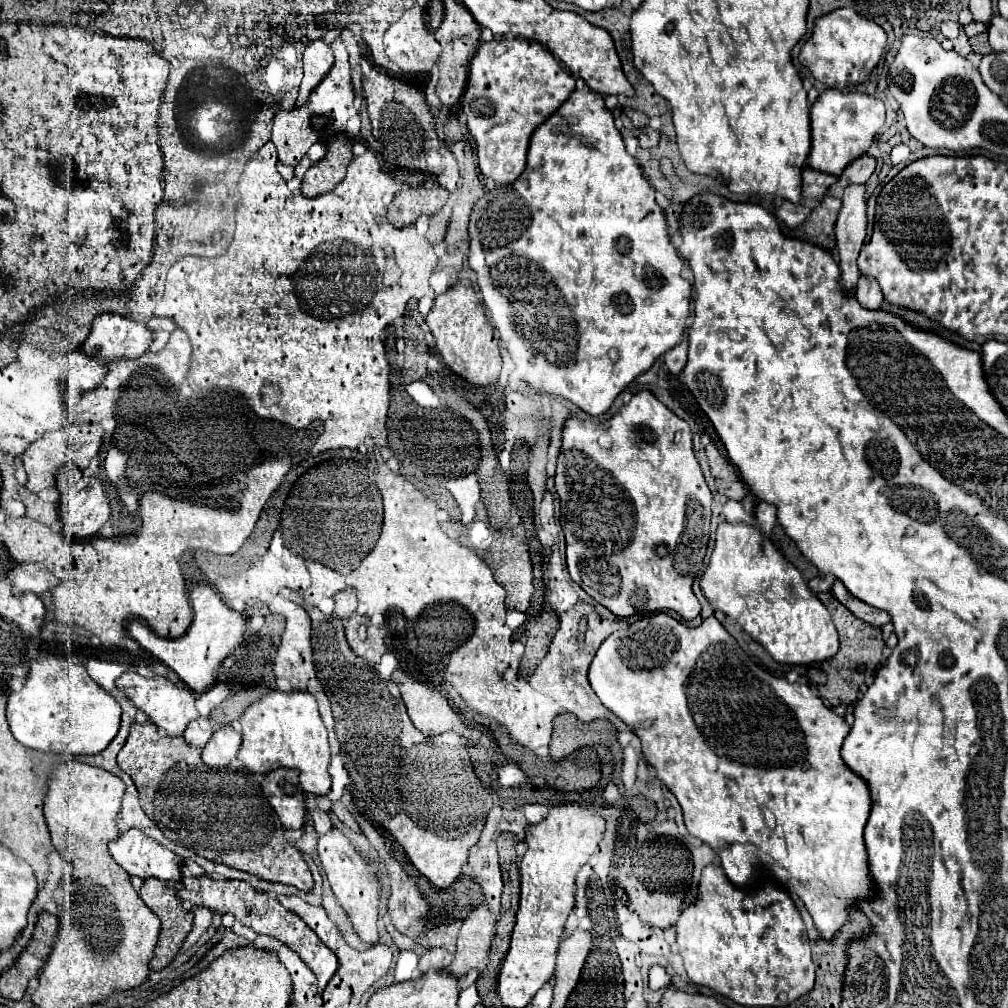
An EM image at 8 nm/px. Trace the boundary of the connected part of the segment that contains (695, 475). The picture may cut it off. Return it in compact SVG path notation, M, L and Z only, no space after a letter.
M650 391L636 393L630 403L626 403L614 417L606 421L582 421L572 417L566 421L562 431L562 451L558 457L556 469L556 491L562 503L560 525L566 535L566 563L572 579L600 605L610 609L616 617L630 617L636 613L654 613L654 611L672 611L686 621L692 621L700 615L700 603L692 593L694 577L704 569L704 555L708 547L708 533L710 533L710 507L712 507L712 493L706 485L702 469L692 451L692 433L684 419L674 415L666 405L662 405Z

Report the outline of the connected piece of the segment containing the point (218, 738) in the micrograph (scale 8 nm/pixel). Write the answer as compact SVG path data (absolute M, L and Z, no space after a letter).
M226 725L218 729L206 743L206 747L202 749L202 761L210 767L226 767L236 757L240 743L240 733L232 725Z

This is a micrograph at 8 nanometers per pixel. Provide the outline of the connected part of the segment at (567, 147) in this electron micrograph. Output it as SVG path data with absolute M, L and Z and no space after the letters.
M588 87L582 91L574 91L562 107L544 121L530 137L528 147L528 161L524 173L518 177L518 181L512 181L508 185L496 185L492 191L484 193L470 213L470 227L468 227L468 265L476 273L476 283L482 293L484 305L490 311L490 321L494 329L498 331L500 341L506 345L506 353L514 363L514 369L510 373L510 389L518 391L522 395L538 395L548 393L562 399L572 401L582 411L586 411L590 417L598 417L606 413L616 395L630 385L638 375L646 373L658 357L662 357L666 351L670 351L678 339L686 331L688 315L690 315L690 289L692 283L682 279L682 257L672 247L666 227L666 215L656 203L654 187L646 181L640 167L636 165L634 157L628 155L624 141L614 125L612 113L604 107L602 95L590 91Z

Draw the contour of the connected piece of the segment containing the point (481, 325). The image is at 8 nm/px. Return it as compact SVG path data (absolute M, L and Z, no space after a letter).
M468 279L458 281L444 295L438 295L434 299L434 307L428 313L426 323L436 339L436 349L442 357L434 355L434 359L428 359L428 371L424 381L416 381L406 387L406 393L417 405L423 408L437 408L440 399L438 399L438 389L434 389L434 385L446 385L446 373L452 371L478 387L488 387L498 383L498 375L502 367L500 345L494 339L494 329L484 313L478 293L474 291Z

